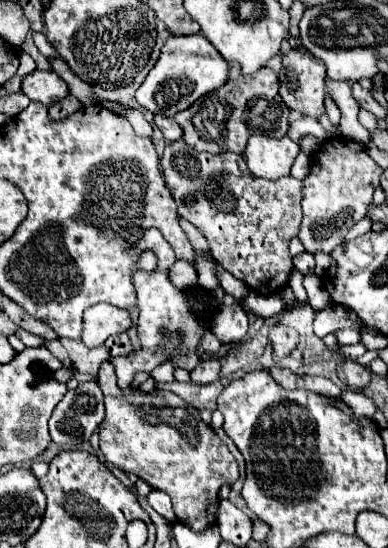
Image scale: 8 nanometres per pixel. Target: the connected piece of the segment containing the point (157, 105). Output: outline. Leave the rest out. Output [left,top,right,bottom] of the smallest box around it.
[136,36,228,116]

